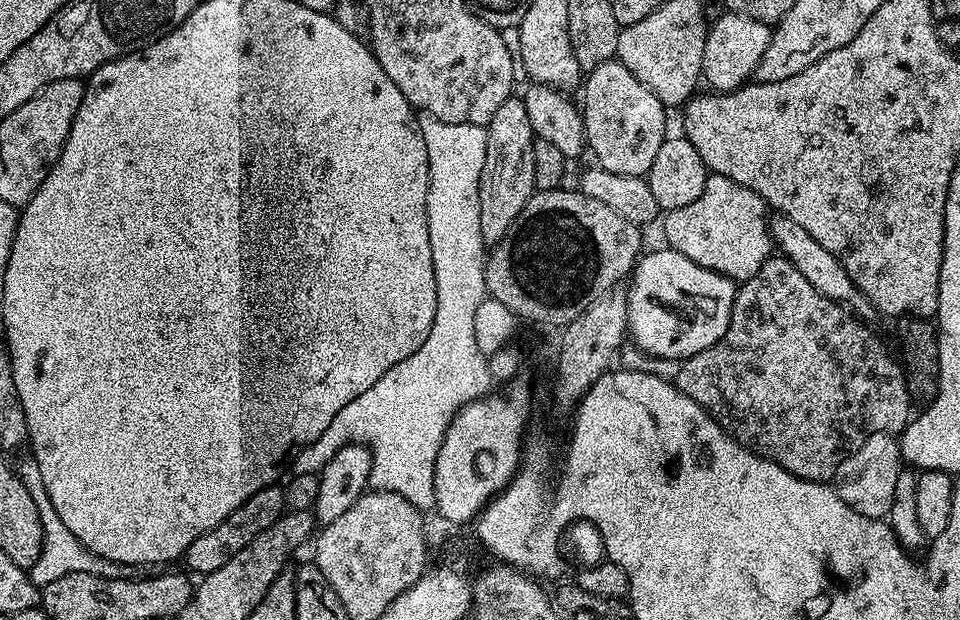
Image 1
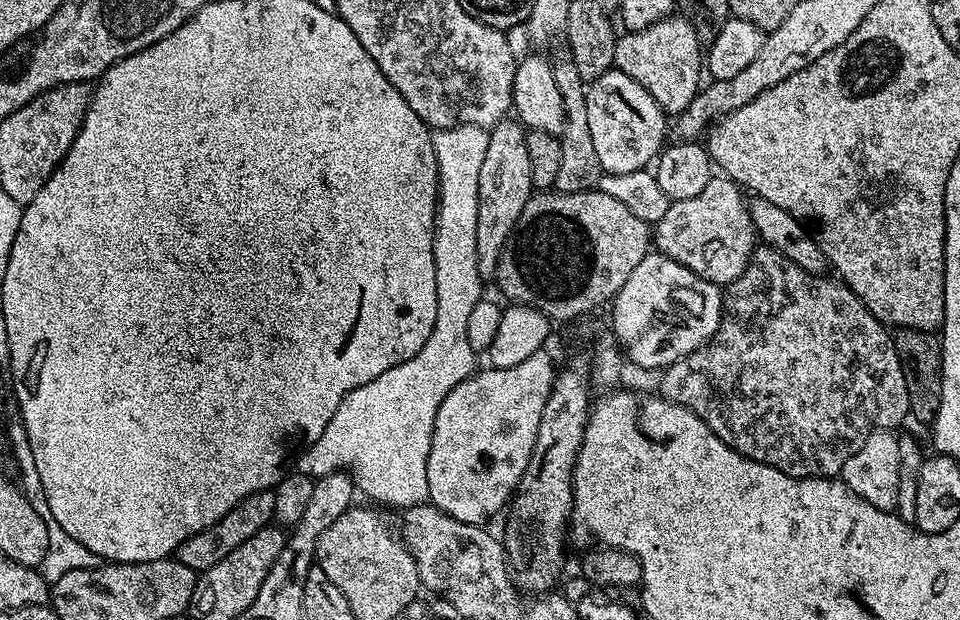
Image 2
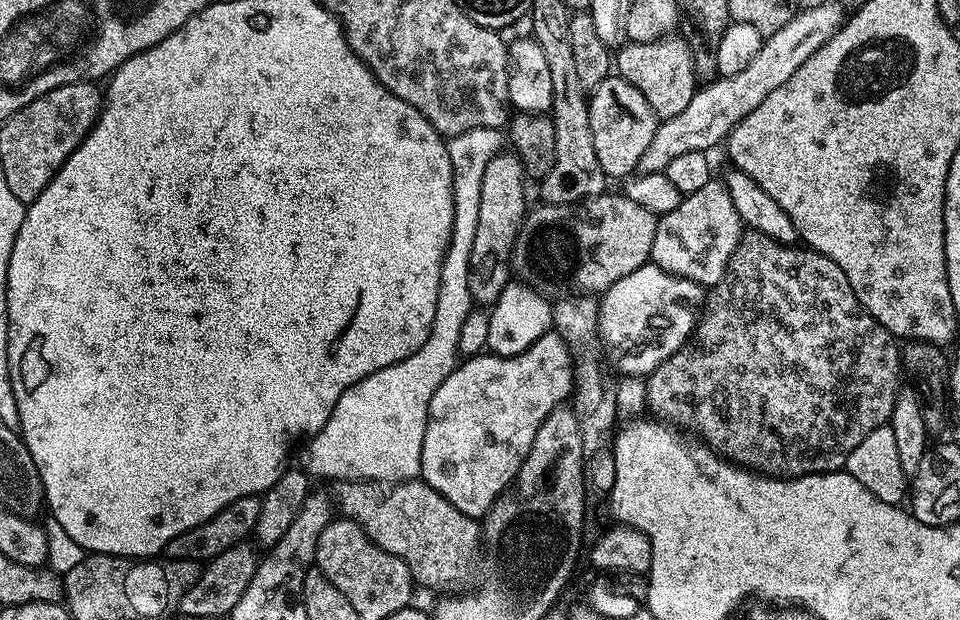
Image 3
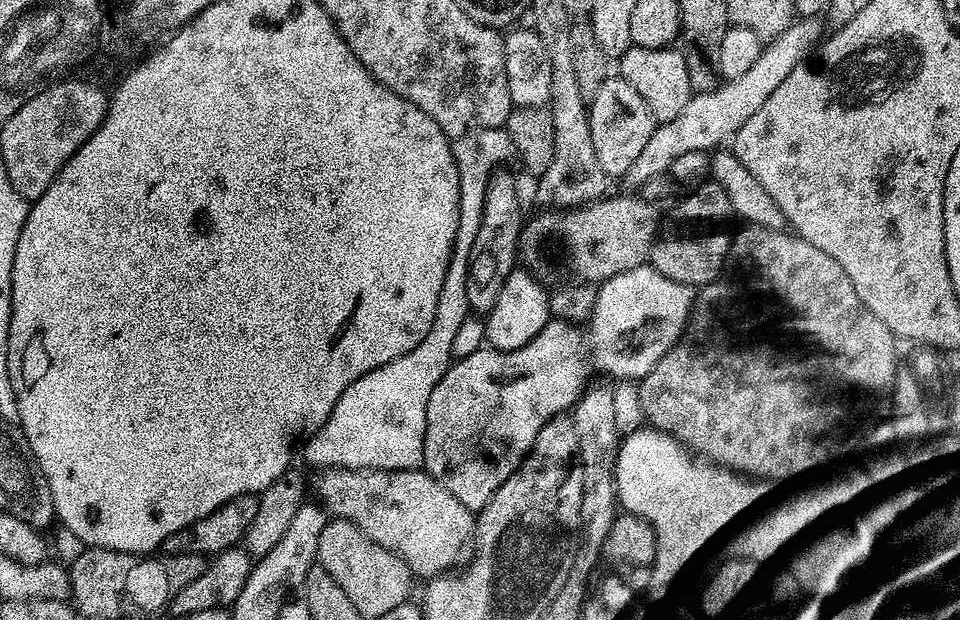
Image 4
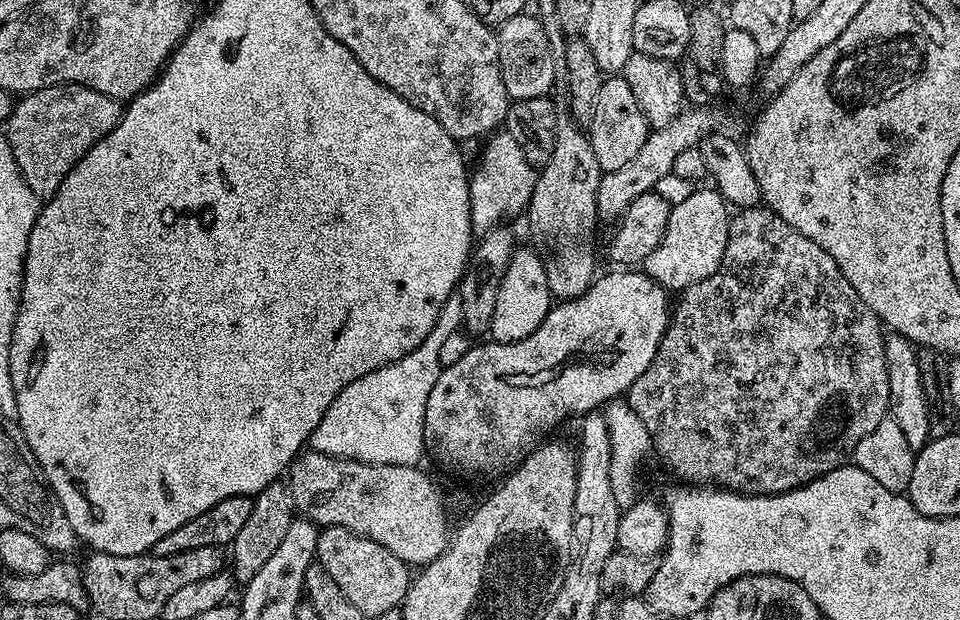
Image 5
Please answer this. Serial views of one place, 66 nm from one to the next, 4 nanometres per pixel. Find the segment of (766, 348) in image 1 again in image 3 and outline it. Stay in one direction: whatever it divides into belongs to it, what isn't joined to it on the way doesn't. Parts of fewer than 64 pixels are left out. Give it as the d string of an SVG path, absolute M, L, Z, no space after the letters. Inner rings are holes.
M748 230L740 237L732 259L734 270L729 271L720 283L711 285L702 308L702 317L688 343L648 373L647 407L653 408L657 417L691 430L725 460L765 476L791 478L812 476L815 472L841 471L850 450L854 450L854 446L858 446L858 442L862 442L870 430L883 428L891 421L896 398L902 391L902 365L897 337L891 336L877 324L874 317L861 306L854 290L850 290L850 282L846 282L846 274L842 274L842 270L838 270L830 258L800 246L779 244L774 242L774 238L766 238L766 234Z

